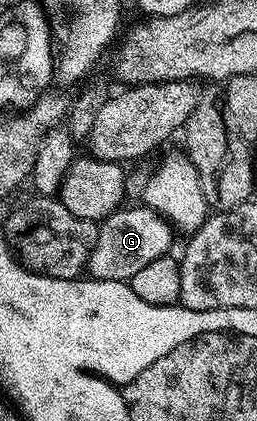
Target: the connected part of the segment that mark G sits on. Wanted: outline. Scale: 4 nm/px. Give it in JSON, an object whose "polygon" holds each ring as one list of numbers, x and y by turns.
{"polygon":[[138,205,135,208,122,207,100,223,98,240,88,262,90,277,127,282,138,269,145,268,151,260,164,257,170,251,175,232,169,221,152,208]]}

